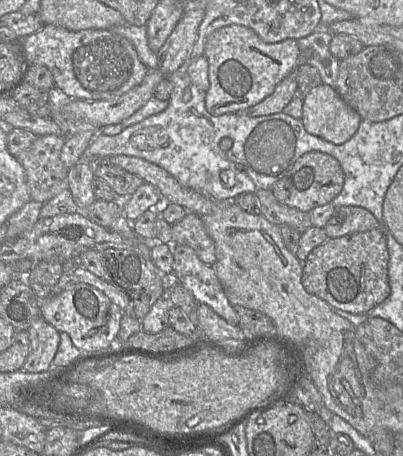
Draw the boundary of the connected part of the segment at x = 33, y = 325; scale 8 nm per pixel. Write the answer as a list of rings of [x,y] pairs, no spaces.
[[[41,315],[33,318],[27,330],[29,353],[20,370],[29,373],[47,371],[60,344],[60,333]]]

